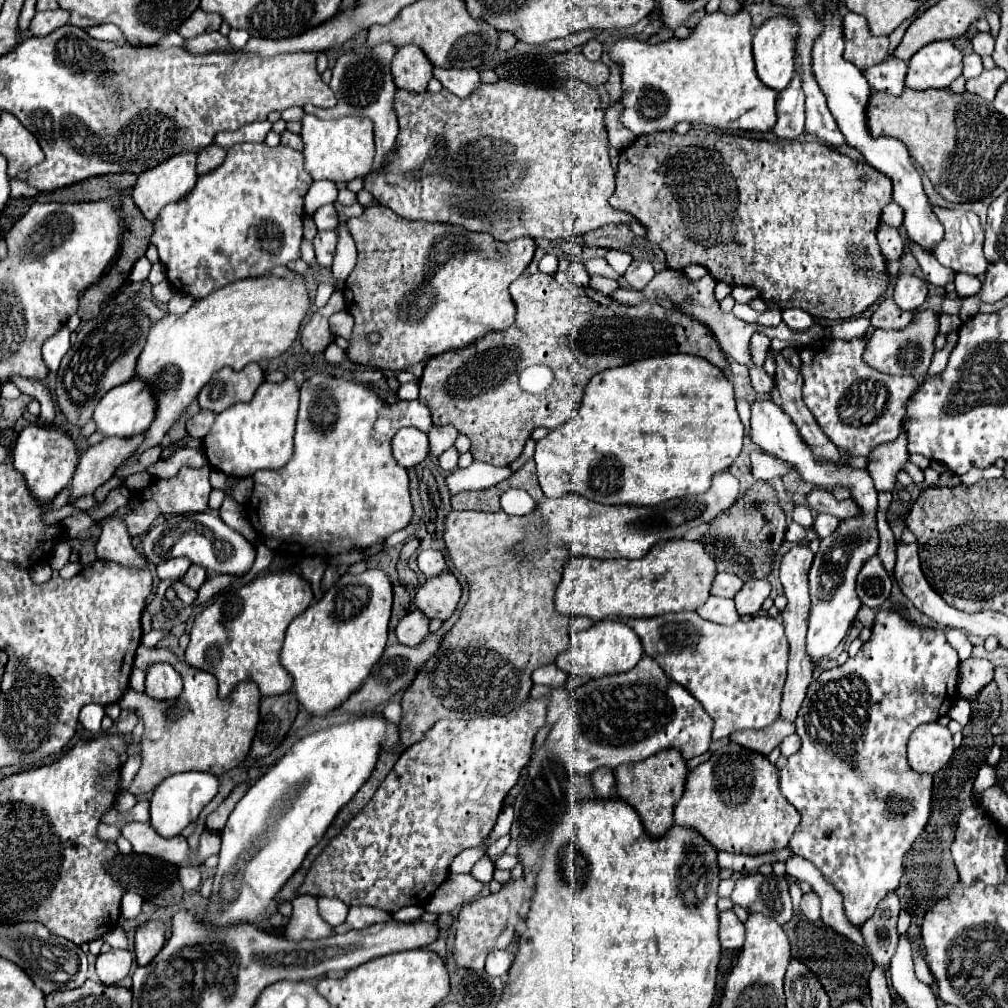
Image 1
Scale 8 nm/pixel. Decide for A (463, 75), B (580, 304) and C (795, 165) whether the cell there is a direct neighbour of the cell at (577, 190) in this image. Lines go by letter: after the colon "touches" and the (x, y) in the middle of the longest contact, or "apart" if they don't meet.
A: touches (461, 96)
B: apart
C: touches (616, 207)

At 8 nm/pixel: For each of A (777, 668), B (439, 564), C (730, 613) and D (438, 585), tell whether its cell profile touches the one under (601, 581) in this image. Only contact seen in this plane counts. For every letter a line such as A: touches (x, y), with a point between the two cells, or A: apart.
A: touches (657, 614)
B: apart
C: touches (703, 604)
D: apart

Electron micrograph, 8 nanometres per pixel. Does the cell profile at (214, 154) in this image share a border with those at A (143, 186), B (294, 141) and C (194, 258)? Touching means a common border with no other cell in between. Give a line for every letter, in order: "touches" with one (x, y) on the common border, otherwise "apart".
A: touches (195, 165)
B: apart
C: touches (216, 167)

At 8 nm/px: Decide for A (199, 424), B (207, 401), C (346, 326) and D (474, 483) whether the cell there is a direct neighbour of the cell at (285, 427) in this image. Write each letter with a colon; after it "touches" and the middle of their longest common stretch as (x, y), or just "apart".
A: touches (210, 427)
B: touches (242, 401)
C: apart
D: apart

